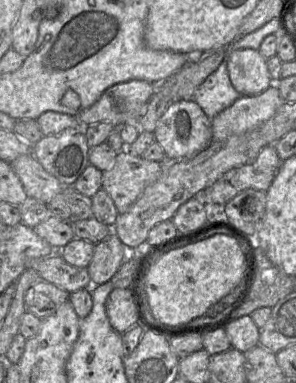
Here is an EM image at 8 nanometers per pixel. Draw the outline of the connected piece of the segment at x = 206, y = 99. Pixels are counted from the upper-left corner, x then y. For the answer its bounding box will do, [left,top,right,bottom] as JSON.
[193,53,242,119]

